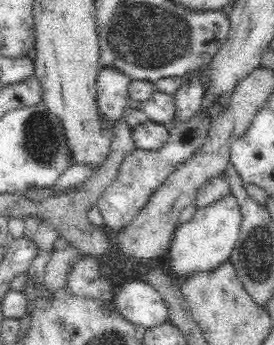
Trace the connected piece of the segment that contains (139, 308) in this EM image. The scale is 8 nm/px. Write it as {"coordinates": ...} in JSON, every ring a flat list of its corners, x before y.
{"coordinates":[[131,280,114,291,118,312,132,324,146,329,168,321,169,311,162,294,143,280]]}

